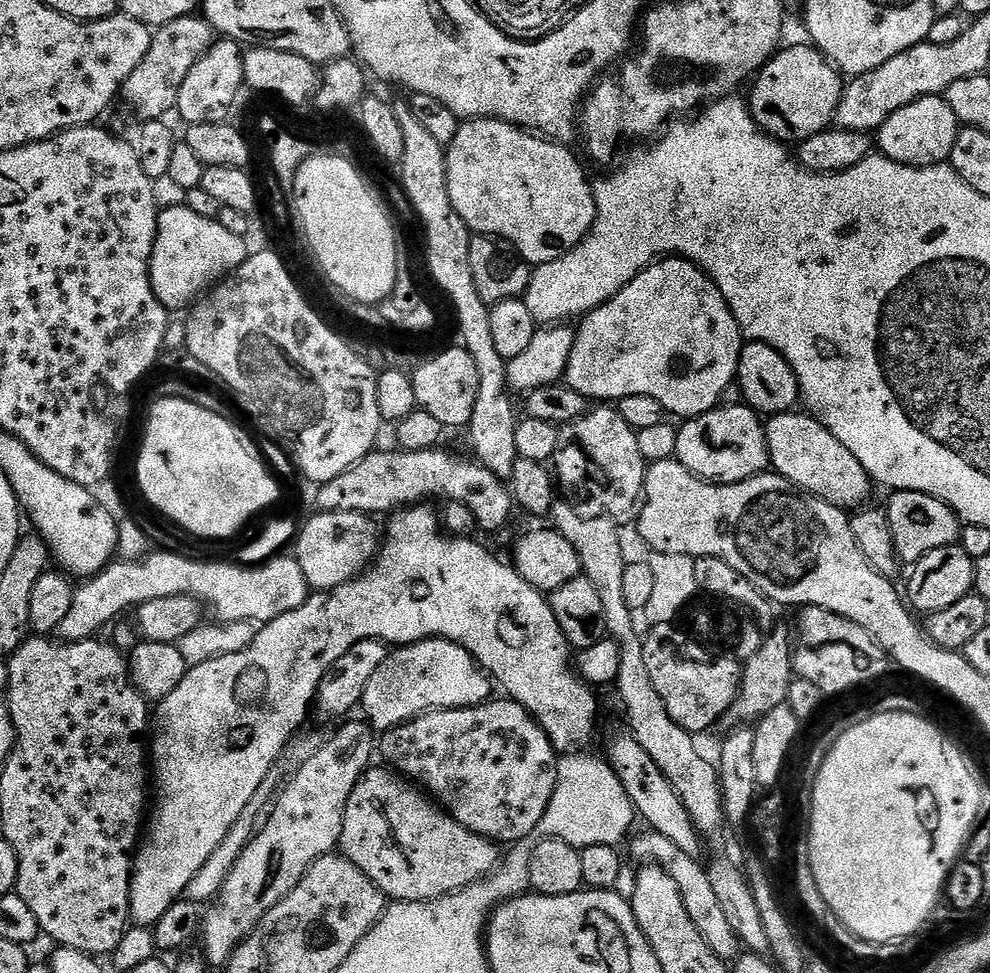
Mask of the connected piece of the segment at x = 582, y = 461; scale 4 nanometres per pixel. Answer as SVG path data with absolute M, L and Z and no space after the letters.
M612 406L593 407L574 422L563 425L554 457L554 476L559 487L572 492L579 484L588 484L589 490L604 503L603 511L612 518L621 518L632 507L635 509L644 495L646 471L636 433L626 426L626 418Z

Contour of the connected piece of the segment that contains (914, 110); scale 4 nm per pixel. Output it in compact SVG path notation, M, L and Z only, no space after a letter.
M943 95L923 96L910 102L910 106L902 106L902 110L894 110L894 114L890 114L890 118L886 118L886 122L882 122L875 133L874 144L879 155L894 162L915 168L929 168L951 161L954 138L958 138L961 127Z

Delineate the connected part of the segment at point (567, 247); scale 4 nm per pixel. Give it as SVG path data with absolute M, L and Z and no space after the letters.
M481 118L461 123L454 142L446 148L446 178L454 210L458 210L473 233L499 238L505 245L513 244L508 246L529 266L562 259L583 242L596 217L593 181L588 180L579 158L568 147L567 143L533 134L504 120Z

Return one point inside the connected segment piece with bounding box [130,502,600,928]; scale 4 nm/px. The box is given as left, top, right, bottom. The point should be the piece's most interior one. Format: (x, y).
(218, 734)

